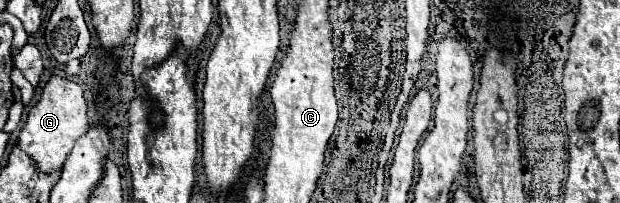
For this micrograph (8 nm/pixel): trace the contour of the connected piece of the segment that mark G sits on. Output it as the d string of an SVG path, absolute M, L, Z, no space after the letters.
M53 76L43 88L41 100L29 110L27 122L19 134L19 148L25 154L29 154L39 172L51 174L55 170L61 170L69 150L73 148L77 138L85 134L85 130L89 130L89 120L87 120L87 100L83 96L81 86L71 80Z

